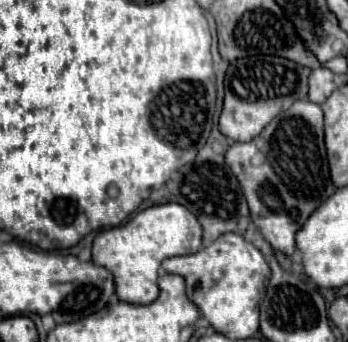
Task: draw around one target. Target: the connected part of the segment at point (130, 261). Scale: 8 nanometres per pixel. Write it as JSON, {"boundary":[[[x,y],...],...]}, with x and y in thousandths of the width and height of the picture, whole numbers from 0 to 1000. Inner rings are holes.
{"boundary":[[[486,591],[388,626],[371,649],[296,673],[267,708],[267,766],[330,801],[336,865],[376,889],[434,889],[457,865],[457,778],[486,749],[560,743],[578,725],[583,667],[532,602]]]}

